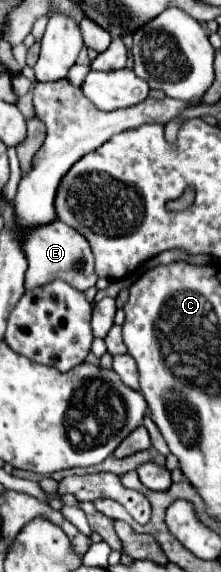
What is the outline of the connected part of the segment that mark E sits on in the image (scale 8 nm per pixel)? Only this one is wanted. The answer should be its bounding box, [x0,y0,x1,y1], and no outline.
[23,219,97,291]

